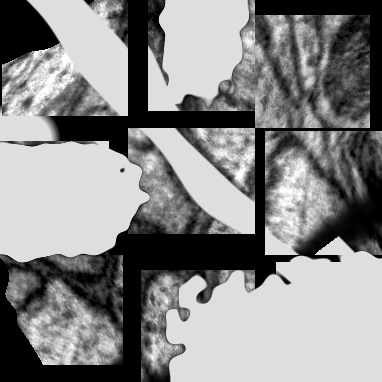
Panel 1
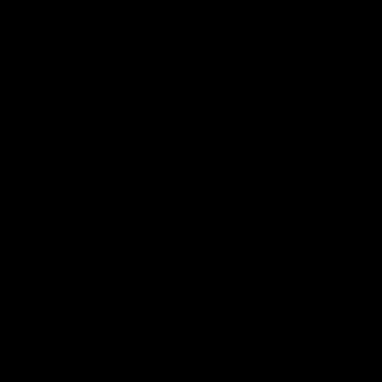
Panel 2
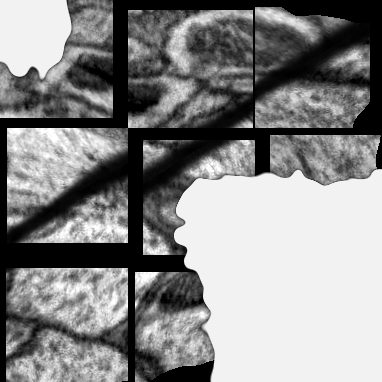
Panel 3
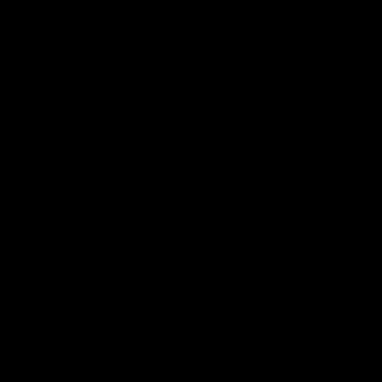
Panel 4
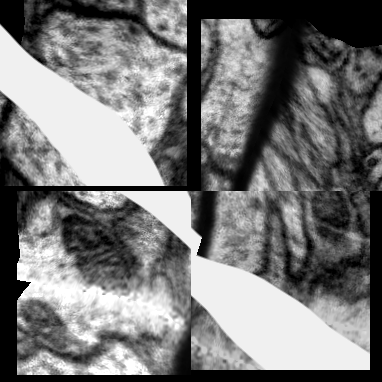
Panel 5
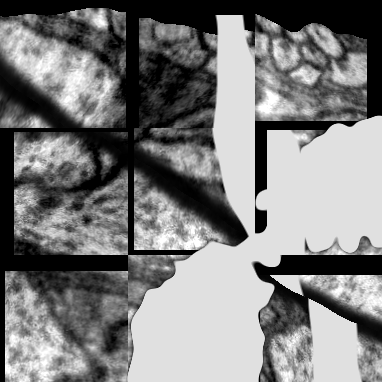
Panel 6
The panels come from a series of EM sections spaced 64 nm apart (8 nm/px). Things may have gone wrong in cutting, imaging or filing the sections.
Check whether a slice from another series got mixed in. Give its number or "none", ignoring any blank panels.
none

